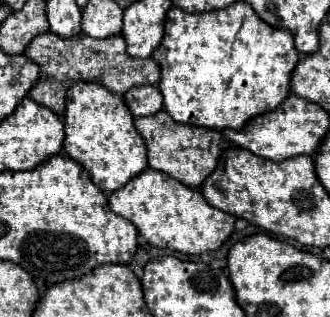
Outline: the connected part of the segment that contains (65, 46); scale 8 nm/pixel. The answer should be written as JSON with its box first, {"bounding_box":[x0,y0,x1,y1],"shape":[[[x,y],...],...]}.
{"bounding_box":[25,32,161,116],"shape":[[[45,32],[45,34],[35,36],[31,40],[29,48],[25,50],[25,56],[31,58],[33,62],[37,62],[41,68],[39,82],[31,88],[29,96],[59,116],[63,112],[65,94],[73,82],[89,80],[89,82],[103,84],[111,92],[125,94],[133,86],[157,84],[161,78],[161,68],[153,58],[139,60],[139,58],[131,58],[127,54],[127,44],[125,44],[123,36],[109,36],[109,38],[97,40],[97,38],[91,38],[87,34],[61,38],[53,32]]]}

